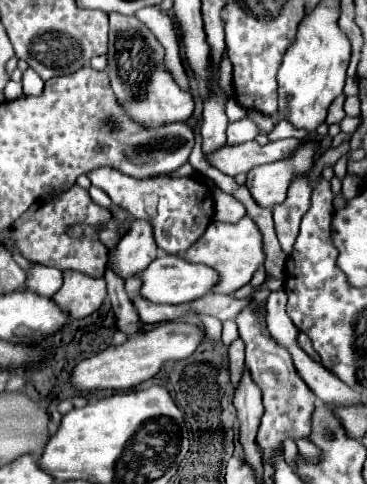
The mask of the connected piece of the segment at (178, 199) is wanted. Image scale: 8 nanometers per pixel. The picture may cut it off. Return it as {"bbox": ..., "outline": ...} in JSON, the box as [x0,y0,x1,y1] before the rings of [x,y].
{"bbox":[89,166,213,254],"outline":[[[101,166],[91,170],[89,180],[101,188],[117,206],[125,206],[133,218],[145,218],[153,222],[157,246],[167,254],[183,254],[205,232],[213,218],[213,192],[199,178],[145,178],[137,180],[123,172]]]}

